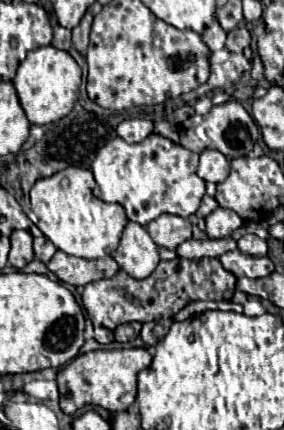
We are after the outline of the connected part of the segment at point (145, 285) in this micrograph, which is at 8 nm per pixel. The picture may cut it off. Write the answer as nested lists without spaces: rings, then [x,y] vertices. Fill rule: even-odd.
[[[175,257],[173,261],[161,261],[157,265],[157,269],[141,281],[129,277],[125,271],[119,271],[111,279],[87,283],[81,297],[83,297],[83,307],[95,327],[115,329],[117,323],[131,323],[131,321],[145,323],[145,321],[157,321],[163,317],[171,319],[191,301],[231,299],[235,293],[235,285],[237,285],[235,275],[225,271],[219,259],[209,259],[209,257],[181,259],[181,257]],[[113,305],[121,305],[125,311],[125,315],[117,323],[111,321],[107,315]]]

